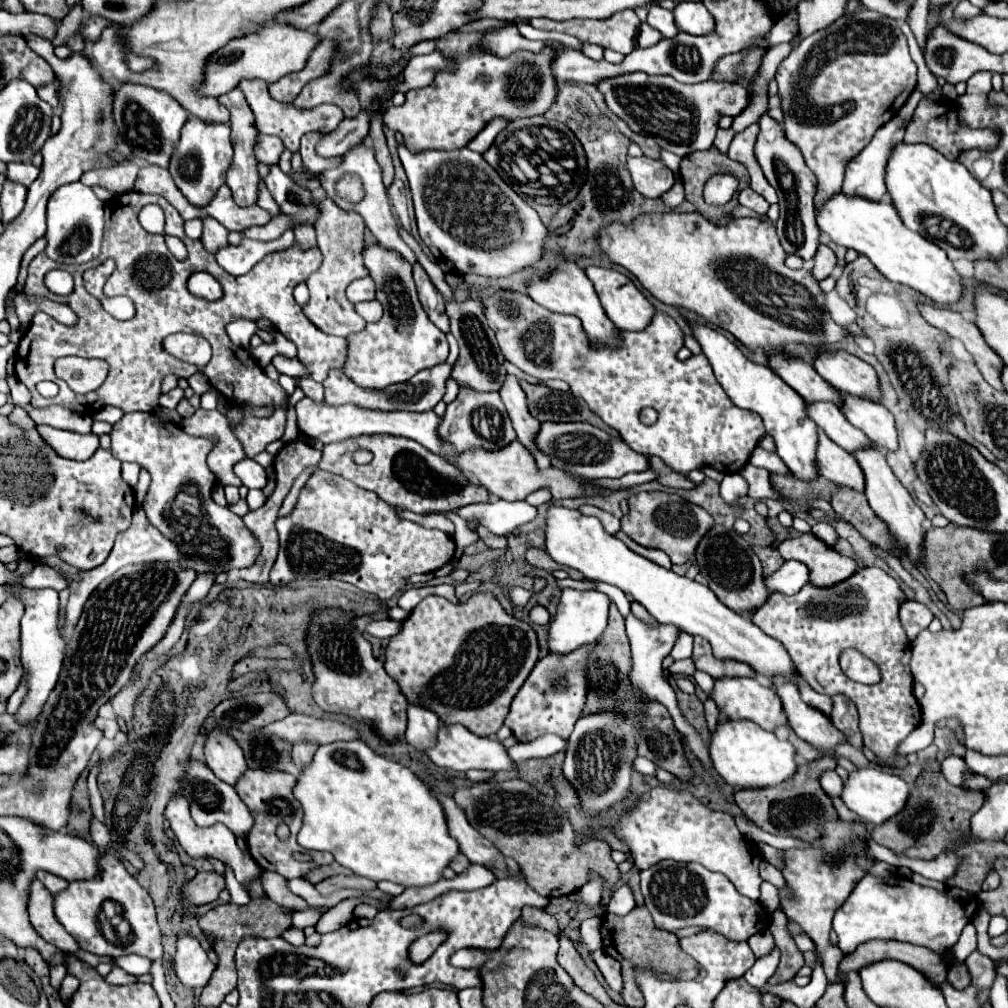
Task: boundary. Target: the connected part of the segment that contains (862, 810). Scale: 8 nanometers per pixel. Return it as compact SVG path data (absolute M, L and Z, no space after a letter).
M862 768L862 770L852 772L848 782L844 784L844 792L842 792L844 804L852 812L856 812L862 820L876 824L876 826L884 824L886 820L896 816L896 812L902 812L908 796L910 796L908 784L902 778L898 778L894 774L886 774L880 768Z

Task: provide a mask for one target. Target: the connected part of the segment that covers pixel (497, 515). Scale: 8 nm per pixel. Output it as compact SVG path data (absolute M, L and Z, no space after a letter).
M498 500L492 504L468 504L456 514L464 520L478 520L492 534L510 534L514 528L532 522L538 516L536 506L522 502L506 502Z

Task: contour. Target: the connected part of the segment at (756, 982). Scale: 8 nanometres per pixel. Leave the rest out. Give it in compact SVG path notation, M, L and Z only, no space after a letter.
M776 946L768 956L758 958L758 960L754 962L754 966L744 974L744 978L748 980L748 984L752 984L752 986L756 986L756 988L762 988L762 986L768 982L768 978L776 972L778 962L780 962L780 950L778 950L778 946Z

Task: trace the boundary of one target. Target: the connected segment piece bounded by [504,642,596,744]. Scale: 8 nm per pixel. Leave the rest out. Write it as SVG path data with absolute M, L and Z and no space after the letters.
M596 642L584 644L570 652L568 656L560 656L556 652L546 654L536 662L530 676L514 696L510 704L510 712L504 720L518 742L534 742L544 734L556 734L562 740L568 740L574 722L580 718L586 696L588 696L588 658L596 650Z

